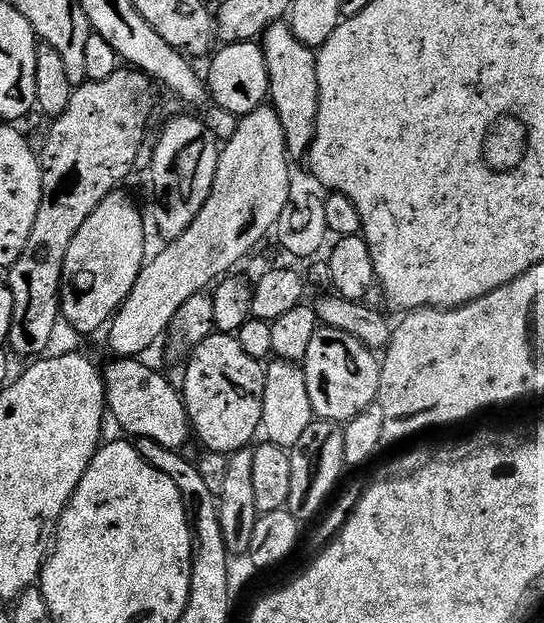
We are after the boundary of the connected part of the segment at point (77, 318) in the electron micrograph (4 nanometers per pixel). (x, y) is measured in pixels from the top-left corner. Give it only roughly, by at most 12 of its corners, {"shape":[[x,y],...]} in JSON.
{"shape":[[124,190],[75,233],[61,314],[81,335],[128,299],[145,223]]}

